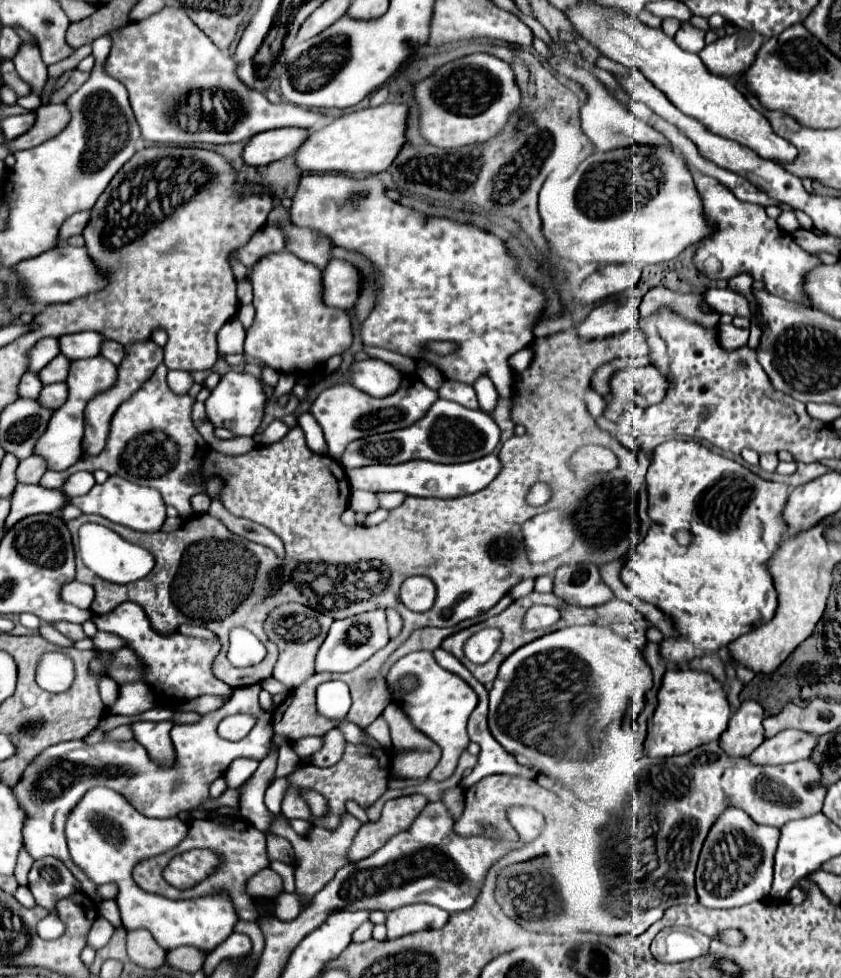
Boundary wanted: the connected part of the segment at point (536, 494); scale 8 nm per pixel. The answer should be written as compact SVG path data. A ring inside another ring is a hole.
M535 483L527 493L527 503L533 507L541 507L551 499L551 487L547 483Z

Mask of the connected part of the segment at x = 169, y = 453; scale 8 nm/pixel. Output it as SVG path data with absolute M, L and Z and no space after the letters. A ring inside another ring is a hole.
M159 365L157 371L151 375L151 379L147 379L143 383L143 387L125 403L119 405L119 409L113 415L111 421L111 433L105 445L105 455L107 461L113 469L103 469L109 475L119 475L125 477L137 485L147 485L157 489L163 495L163 501L167 505L173 505L179 515L183 519L191 517L191 497L197 493L203 493L201 485L187 485L183 481L185 475L193 475L199 465L203 463L205 455L207 455L207 443L203 441L203 437L197 433L193 421L191 421L191 405L195 399L191 399L189 395L175 395L169 385L167 385L167 367Z

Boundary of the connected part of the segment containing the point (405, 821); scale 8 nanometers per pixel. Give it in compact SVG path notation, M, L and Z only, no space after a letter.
M423 795L399 797L393 801L387 801L379 821L369 821L357 831L353 843L347 851L347 859L361 861L361 859L373 855L395 833L407 831L425 805L427 805L427 799Z

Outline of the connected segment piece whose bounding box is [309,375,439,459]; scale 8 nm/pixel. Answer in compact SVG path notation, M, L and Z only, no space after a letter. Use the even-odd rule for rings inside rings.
M409 375L401 381L401 387L383 399L375 399L359 389L355 389L349 383L333 385L319 393L319 397L313 401L309 413L315 417L315 421L321 425L325 441L329 445L329 455L333 459L339 459L343 455L345 447L351 441L357 441L359 437L367 437L373 433L387 433L395 429L403 429L413 425L417 419L425 415L425 411L439 399L437 391L423 385L423 381L415 375Z

